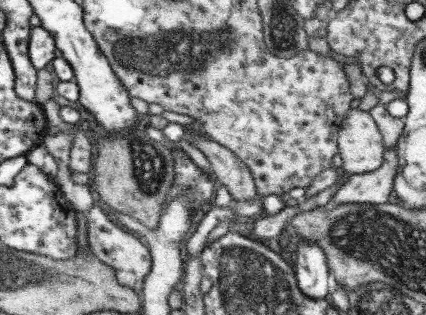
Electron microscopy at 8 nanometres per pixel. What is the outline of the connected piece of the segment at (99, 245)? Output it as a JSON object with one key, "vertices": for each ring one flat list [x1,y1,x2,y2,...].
{"vertices":[[91,207,85,214,88,248,101,263,113,269,116,281,128,286,139,295,142,294,143,279,151,267,151,258,147,246,132,232,120,228,99,207]]}

